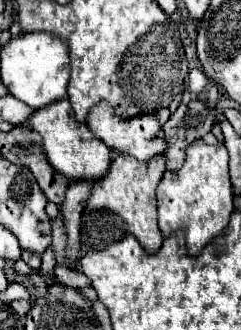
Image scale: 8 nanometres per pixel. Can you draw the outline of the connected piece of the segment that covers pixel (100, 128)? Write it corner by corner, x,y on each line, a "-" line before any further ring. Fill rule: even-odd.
98,102
96,106
92,106
86,122
88,122
90,130
98,138
102,138
102,142
106,142
108,148
112,148
116,152
132,154
140,162
148,162
150,158
154,158
156,154
162,154
166,150
166,140
164,140
162,126
160,126
156,114
138,114
134,118
120,118
108,102

